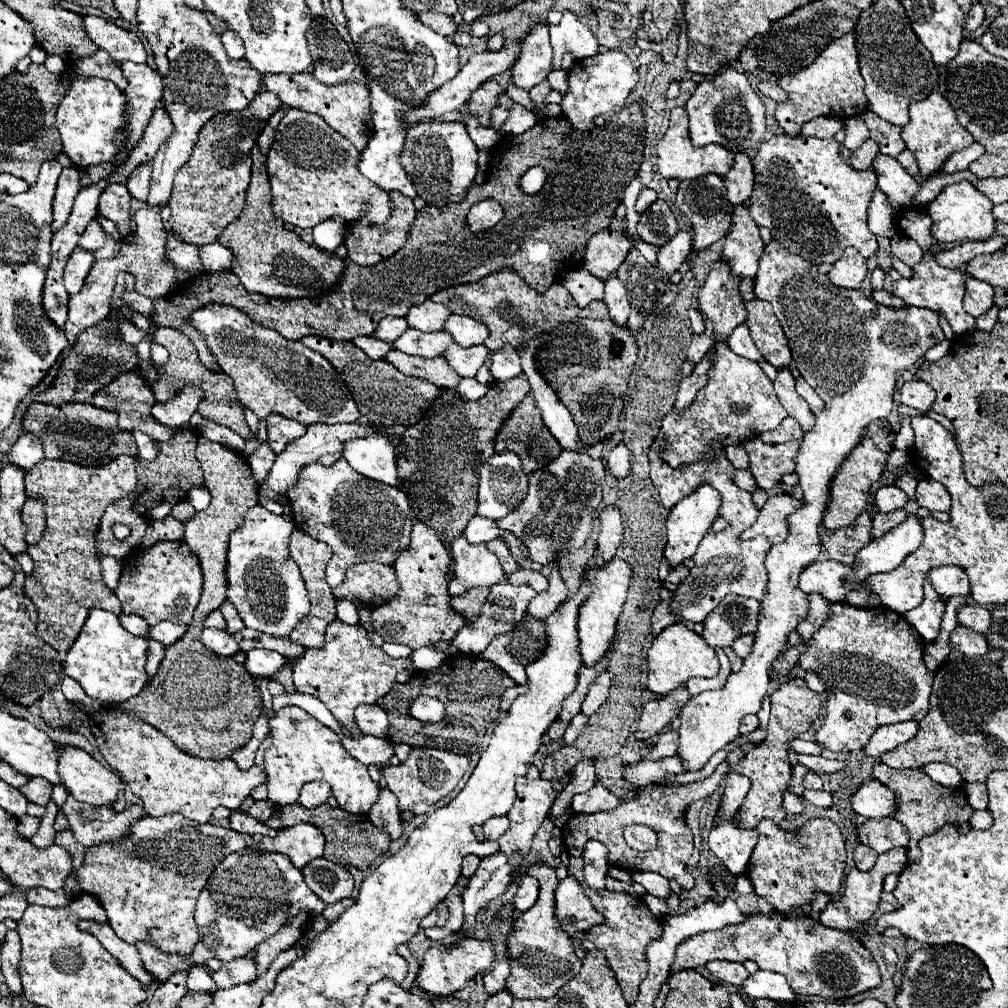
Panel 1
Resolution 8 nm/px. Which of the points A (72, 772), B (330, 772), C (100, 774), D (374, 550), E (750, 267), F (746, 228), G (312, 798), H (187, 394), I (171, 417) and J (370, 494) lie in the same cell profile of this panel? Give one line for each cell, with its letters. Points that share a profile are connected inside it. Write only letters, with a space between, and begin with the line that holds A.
A C
B
D J
E F
G
H I

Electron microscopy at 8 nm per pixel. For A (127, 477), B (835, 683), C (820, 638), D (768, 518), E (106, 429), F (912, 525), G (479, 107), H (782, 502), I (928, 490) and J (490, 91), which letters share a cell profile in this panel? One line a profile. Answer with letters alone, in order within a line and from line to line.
A
B C
D H
E
F
G J
I

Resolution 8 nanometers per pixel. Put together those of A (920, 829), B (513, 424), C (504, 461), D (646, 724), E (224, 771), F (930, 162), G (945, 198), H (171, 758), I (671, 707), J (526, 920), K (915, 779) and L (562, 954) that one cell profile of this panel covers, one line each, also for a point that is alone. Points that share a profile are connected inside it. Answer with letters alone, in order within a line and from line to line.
A K
B
C
D I
E H
F
G
J L

